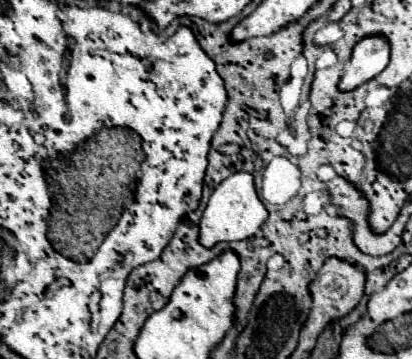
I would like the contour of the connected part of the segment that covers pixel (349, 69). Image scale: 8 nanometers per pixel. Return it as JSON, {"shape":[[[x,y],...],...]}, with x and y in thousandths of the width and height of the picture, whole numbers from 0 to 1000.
{"shape":[[[891,100],[857,128],[847,173],[833,173],[833,201],[823,223],[828,251],[857,251],[871,234],[896,228],[934,189],[934,173],[915,162],[910,117],[910,100]]]}

